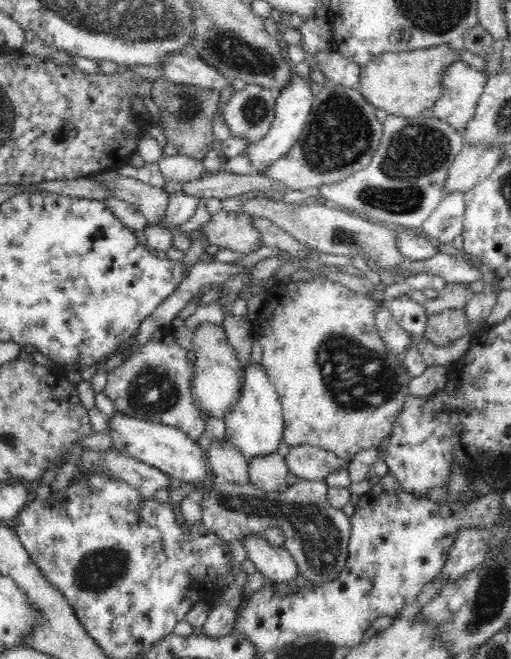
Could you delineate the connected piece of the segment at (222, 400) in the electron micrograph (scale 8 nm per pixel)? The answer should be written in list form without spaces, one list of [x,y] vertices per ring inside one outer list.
[[[202,324],[194,333],[193,348],[196,355],[194,363],[194,378],[192,378],[192,396],[198,408],[207,415],[224,418],[238,404],[242,396],[241,387],[244,384],[244,369],[238,361],[238,356],[226,337],[222,326]]]

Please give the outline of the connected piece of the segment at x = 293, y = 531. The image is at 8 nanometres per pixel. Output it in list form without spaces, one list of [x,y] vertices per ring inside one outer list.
[[[215,475],[213,485],[205,490],[201,500],[203,524],[228,543],[244,541],[251,535],[262,537],[268,529],[280,529],[285,548],[295,559],[305,580],[312,584],[328,584],[346,569],[352,524],[342,508],[328,503],[326,492],[325,480],[298,478],[287,490],[277,493],[260,490],[250,483],[231,483]]]

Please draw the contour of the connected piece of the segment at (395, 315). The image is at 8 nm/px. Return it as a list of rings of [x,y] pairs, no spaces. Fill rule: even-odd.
[[[402,294],[386,303],[394,322],[412,337],[423,337],[427,328],[428,313],[425,306],[410,299],[408,294]]]

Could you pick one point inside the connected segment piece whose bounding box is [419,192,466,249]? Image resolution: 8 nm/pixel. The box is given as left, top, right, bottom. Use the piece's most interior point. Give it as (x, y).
(445, 223)

